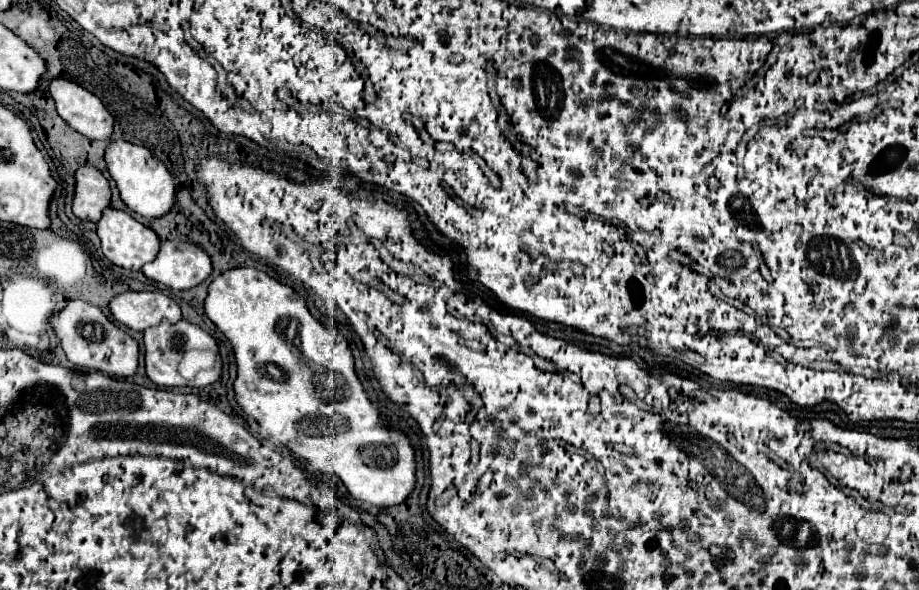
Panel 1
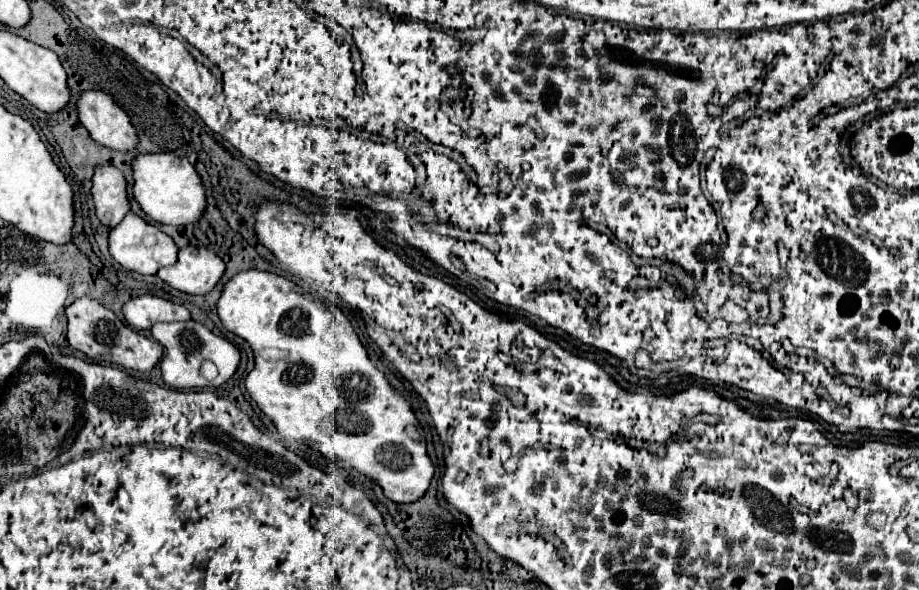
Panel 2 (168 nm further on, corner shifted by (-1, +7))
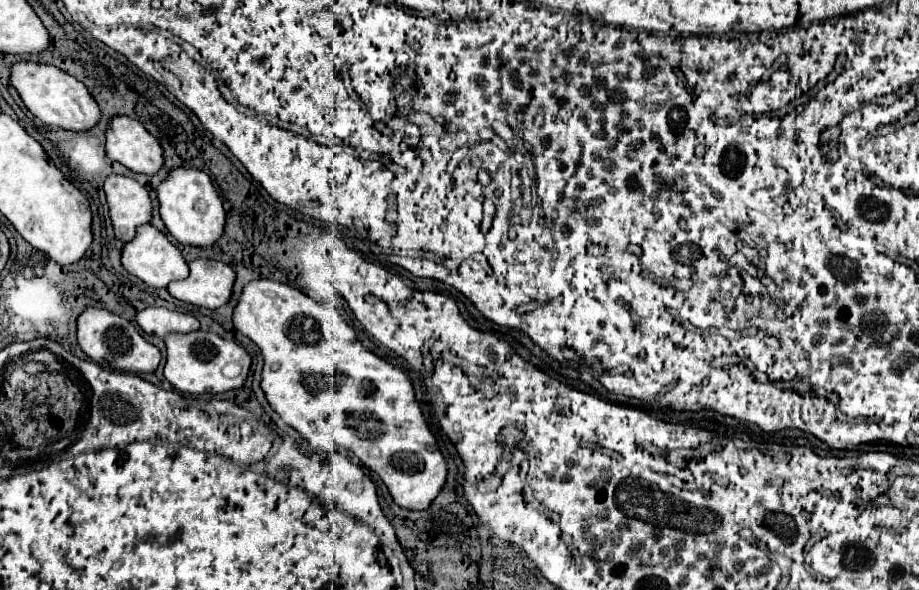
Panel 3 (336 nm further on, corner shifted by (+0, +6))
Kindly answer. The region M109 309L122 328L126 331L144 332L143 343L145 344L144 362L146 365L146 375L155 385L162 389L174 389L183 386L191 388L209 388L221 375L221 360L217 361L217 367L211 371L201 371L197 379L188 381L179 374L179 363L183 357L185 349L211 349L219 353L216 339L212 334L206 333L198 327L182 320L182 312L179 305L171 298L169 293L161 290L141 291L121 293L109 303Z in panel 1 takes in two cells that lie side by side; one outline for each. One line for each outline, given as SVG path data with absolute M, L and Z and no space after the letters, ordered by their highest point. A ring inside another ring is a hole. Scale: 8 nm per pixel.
M130 290L115 296L108 306L113 318L126 331L145 332L162 322L175 324L182 320L179 305L161 290Z
M179 320L178 323L172 324L169 322L162 322L159 325L155 325L150 329L146 329L144 332L143 343L145 344L145 356L144 362L146 365L146 375L151 379L155 385L162 389L174 389L183 386L191 388L209 388L209 386L215 383L221 375L221 360L217 361L217 367L211 369L211 371L201 371L197 375L197 379L188 381L179 374L179 363L181 363L181 357L183 357L183 351L185 349L211 349L215 353L219 353L216 339L212 334L206 333L198 327L185 320Z

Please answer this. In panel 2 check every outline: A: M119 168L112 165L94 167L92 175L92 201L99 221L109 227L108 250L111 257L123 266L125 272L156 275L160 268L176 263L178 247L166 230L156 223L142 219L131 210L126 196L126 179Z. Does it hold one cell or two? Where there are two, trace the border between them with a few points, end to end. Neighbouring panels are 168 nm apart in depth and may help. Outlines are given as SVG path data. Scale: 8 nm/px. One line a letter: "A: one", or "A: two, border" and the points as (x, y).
A: two, border (129, 210), (118, 223), (109, 228)

